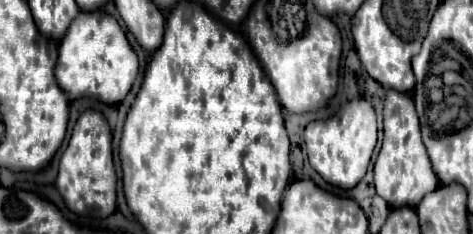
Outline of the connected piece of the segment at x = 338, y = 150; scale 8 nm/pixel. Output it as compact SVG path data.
M357 98L347 106L343 106L337 116L307 124L305 144L307 144L309 164L317 174L321 174L321 178L327 184L343 190L355 188L361 182L363 174L367 172L377 144L377 120L373 106L367 100Z

